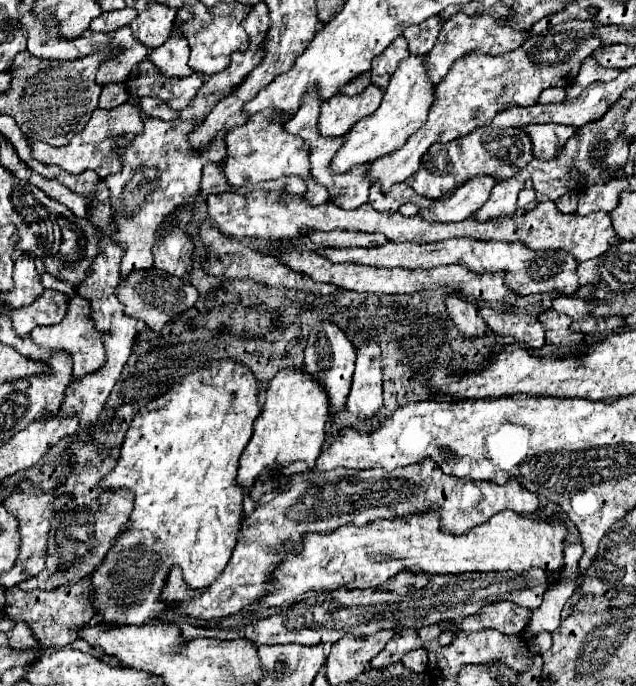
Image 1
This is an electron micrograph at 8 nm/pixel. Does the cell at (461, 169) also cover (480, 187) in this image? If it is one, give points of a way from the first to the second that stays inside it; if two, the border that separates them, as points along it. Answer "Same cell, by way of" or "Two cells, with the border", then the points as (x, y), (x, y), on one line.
Two cells, with the border (433, 200), (441, 200), (443, 196), (457, 191), (462, 185), (473, 180), (474, 177), (490, 176), (497, 180)

